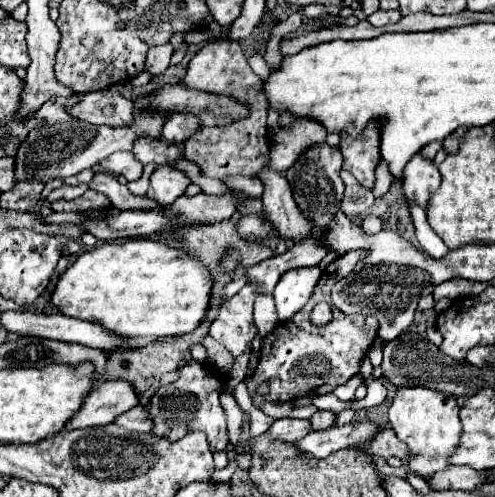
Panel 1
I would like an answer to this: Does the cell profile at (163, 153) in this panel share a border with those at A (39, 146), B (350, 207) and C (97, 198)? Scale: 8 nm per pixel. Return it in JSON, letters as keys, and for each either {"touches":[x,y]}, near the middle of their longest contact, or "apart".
{"A":{"touches":[133,144]},"B":"apart","C":"apart"}

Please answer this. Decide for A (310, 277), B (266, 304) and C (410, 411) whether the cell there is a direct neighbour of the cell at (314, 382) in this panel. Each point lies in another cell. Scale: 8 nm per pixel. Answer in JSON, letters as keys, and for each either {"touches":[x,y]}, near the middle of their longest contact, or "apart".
{"A":{"touches":[302,306]},"B":{"touches":[271,331]},"C":"apart"}

